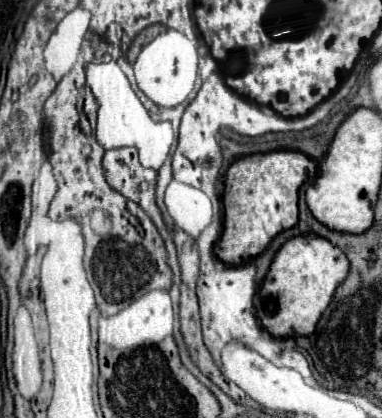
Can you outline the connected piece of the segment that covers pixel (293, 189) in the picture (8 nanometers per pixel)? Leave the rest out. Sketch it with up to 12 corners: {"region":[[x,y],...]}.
{"region":[[301,151],[239,157],[215,255],[243,265],[299,221]]}

